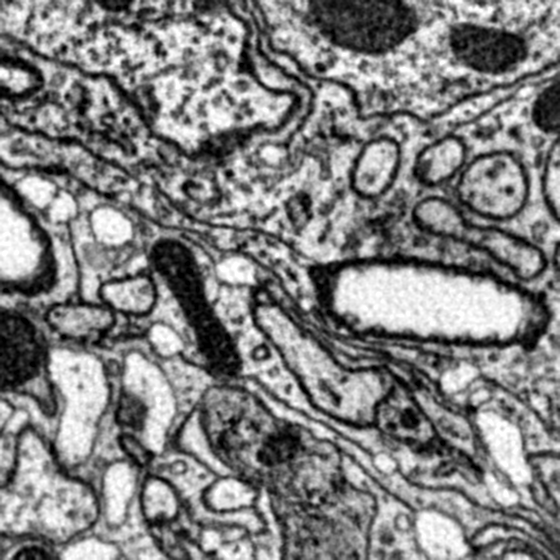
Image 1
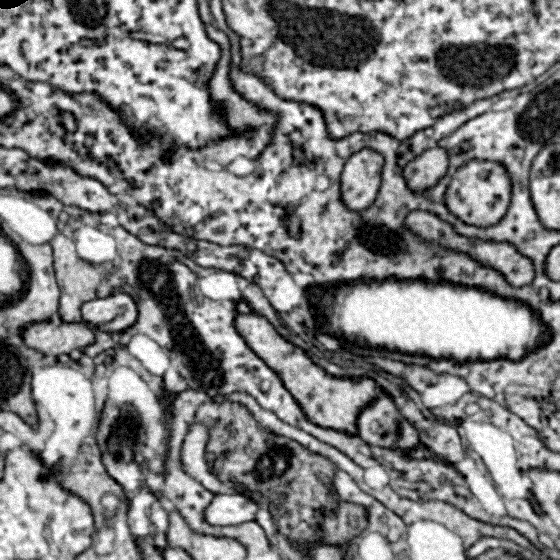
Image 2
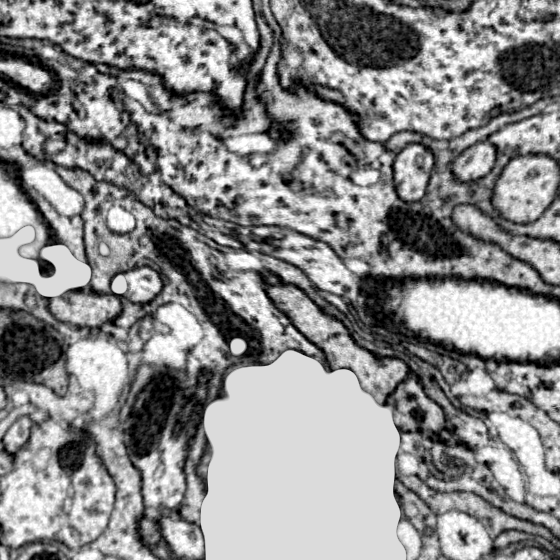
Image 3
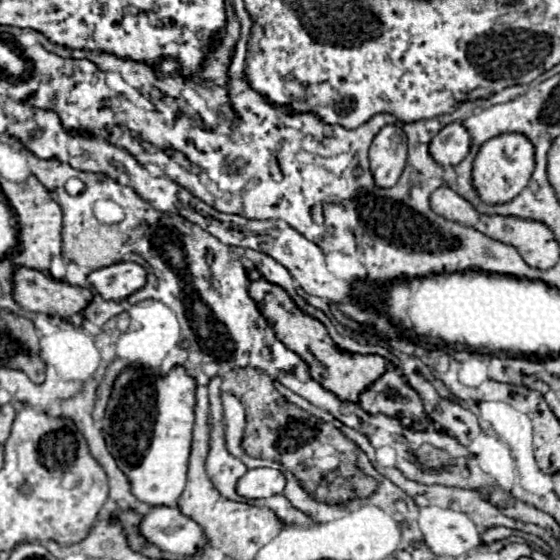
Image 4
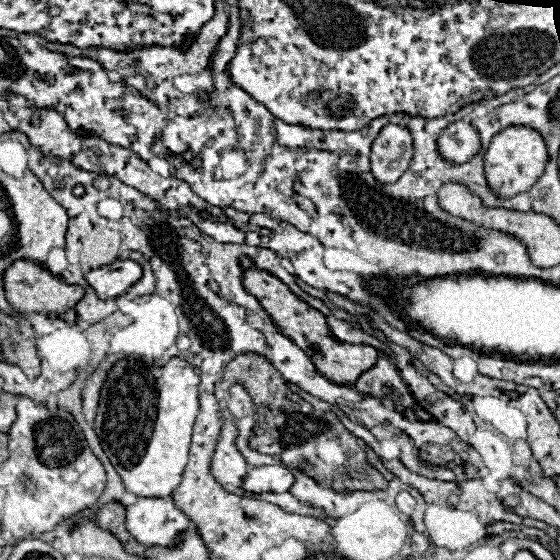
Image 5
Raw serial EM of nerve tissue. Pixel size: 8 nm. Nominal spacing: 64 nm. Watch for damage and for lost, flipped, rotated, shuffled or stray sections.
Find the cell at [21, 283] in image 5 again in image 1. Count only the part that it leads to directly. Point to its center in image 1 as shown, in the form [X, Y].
[73, 320]

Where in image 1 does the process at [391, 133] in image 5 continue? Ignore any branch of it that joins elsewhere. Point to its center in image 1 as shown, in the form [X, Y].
[376, 167]

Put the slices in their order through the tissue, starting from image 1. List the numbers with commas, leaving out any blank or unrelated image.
1, 2, 3, 4, 5

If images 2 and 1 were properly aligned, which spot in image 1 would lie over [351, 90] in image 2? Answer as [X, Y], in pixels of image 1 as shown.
[372, 74]

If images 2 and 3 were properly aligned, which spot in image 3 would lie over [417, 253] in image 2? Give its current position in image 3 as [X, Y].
[454, 249]

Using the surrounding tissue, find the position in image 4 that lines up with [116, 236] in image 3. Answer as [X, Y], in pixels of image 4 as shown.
[103, 233]

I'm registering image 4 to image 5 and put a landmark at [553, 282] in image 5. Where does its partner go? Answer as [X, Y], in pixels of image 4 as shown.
[554, 281]

